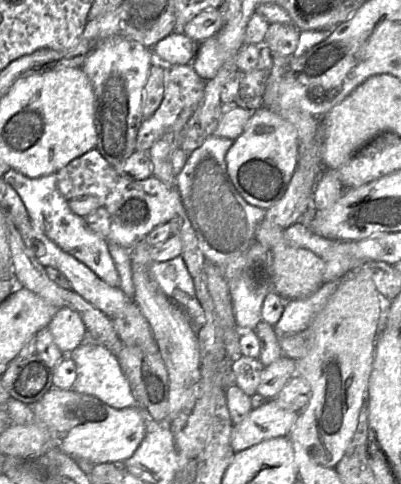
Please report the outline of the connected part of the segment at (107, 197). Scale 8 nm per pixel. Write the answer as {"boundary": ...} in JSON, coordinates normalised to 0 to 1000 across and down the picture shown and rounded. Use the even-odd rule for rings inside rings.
{"boundary":[[[239,308],[224,310],[185,329],[142,355],[142,390],[167,413],[212,403],[239,405],[254,413],[257,428],[269,436],[277,455],[274,475],[264,494],[314,514],[327,514],[394,465],[429,457],[444,438],[446,399],[441,390],[414,384],[382,364],[347,374],[319,372],[299,364]]]}

